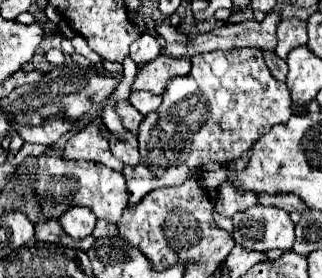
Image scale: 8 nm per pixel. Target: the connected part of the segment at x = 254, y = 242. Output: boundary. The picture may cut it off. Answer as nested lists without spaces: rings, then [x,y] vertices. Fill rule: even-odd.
[[[253,206],[233,216],[233,240],[247,250],[291,250],[295,230],[289,214],[275,206]]]

